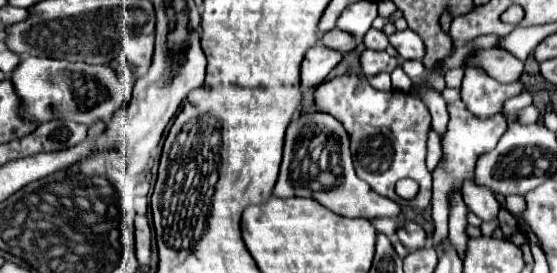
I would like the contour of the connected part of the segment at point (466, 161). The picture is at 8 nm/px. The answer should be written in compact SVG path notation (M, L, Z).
M455 102L451 106L447 106L449 110L449 128L445 132L445 138L441 140L443 146L443 154L445 160L439 162L437 170L433 172L433 200L431 200L431 208L433 208L433 220L435 220L435 234L433 234L433 246L437 252L441 252L441 242L445 242L447 238L447 218L449 218L449 192L457 186L461 186L461 182L465 178L473 176L475 170L475 162L481 154L493 150L493 146L497 146L499 138L503 136L503 132L507 130L507 120L503 114L497 114L489 120L479 120L475 118L469 110L465 110L463 102Z

